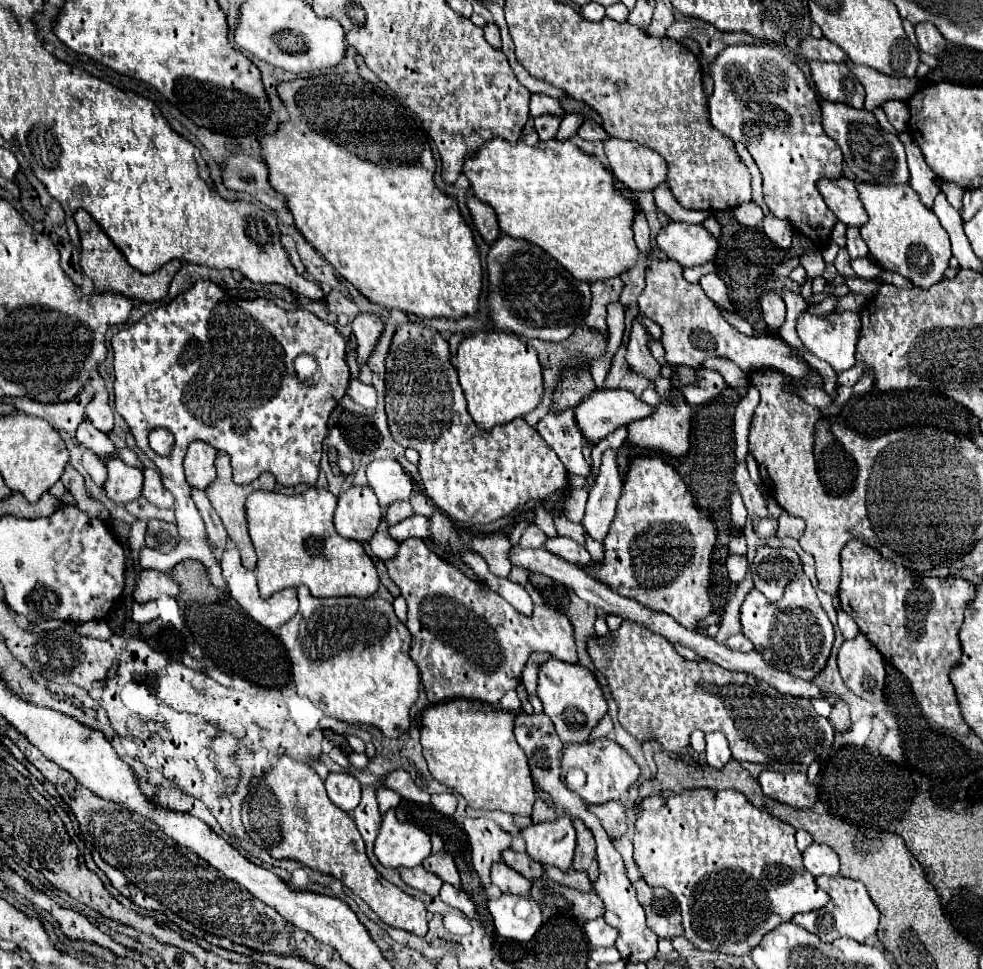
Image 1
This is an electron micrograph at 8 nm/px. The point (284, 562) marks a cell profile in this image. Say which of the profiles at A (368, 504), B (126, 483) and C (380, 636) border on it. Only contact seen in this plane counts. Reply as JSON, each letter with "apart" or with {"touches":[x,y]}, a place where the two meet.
{"A":{"touches":[339,533]},"B":"apart","C":{"touches":[332,596]}}

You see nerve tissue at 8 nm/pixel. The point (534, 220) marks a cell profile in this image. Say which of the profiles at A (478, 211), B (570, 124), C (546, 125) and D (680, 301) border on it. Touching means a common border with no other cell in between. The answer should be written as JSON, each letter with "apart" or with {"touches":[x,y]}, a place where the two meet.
{"A":{"touches":[491,207]},"B":{"touches":[561,139]},"C":{"touches":[547,139]},"D":{"touches":[633,230]}}

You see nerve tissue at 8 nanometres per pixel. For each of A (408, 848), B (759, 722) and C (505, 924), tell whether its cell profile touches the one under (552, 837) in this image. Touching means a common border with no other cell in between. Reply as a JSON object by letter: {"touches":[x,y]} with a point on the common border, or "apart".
{"A":"apart","B":"apart","C":"apart"}

